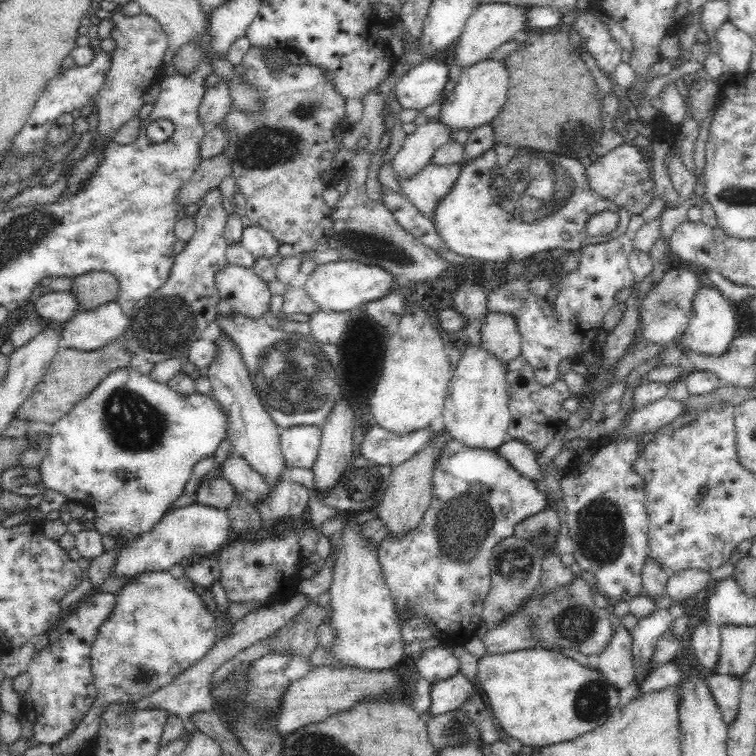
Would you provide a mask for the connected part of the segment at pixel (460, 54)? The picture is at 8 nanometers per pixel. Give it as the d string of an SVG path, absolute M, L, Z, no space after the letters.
M483 3L473 14L468 18L464 30L459 34L457 41L453 44L453 48L441 59L452 66L460 68L469 67L476 61L482 60L490 55L490 52L496 50L501 44L511 41L512 36L518 30L528 30L525 26L527 18L525 18L528 7L519 5L508 5L505 3Z

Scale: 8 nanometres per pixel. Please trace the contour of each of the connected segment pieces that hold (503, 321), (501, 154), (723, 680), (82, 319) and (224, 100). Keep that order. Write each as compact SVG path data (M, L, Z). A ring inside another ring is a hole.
M486 311L481 322L481 345L502 359L505 366L521 353L521 335L516 317L504 311Z
M495 142L492 148L488 148L482 154L468 159L465 163L461 161L456 180L453 180L449 191L436 203L429 216L437 235L444 241L445 248L466 259L476 261L516 260L520 262L536 252L551 251L553 248L582 248L622 236L632 214L592 190L588 182L586 167L580 163L580 160L576 160L575 157L558 156L550 152L550 158L552 158L552 166L550 166L546 162L546 154L548 152L538 152L532 148L514 150L512 146ZM608 209L618 212L617 227L608 234L587 235L584 230L586 218L591 214Z
M714 673L706 677L710 691L722 711L722 718L730 724L739 709L741 676L728 673Z
M118 301L103 303L95 309L78 309L74 316L64 323L62 339L59 346L72 348L78 351L90 352L111 344L119 337L122 338L124 331L128 328L129 316L124 313Z
M220 80L204 91L197 108L197 117L199 123L208 129L220 125L230 110L231 98L229 97L227 82Z

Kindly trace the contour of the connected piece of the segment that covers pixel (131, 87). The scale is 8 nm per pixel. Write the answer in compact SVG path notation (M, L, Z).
M114 10L110 12L109 19L112 22L110 38L114 39L115 48L109 53L110 64L103 87L93 99L99 125L95 131L107 136L99 143L98 149L93 150L85 159L76 162L62 195L75 193L80 185L84 185L81 182L92 172L92 169L96 168L97 162L101 159L103 144L114 138L114 133L123 123L138 115L145 104L145 92L156 83L165 64L164 56L168 48L167 34L154 17L145 13L133 16L126 14L123 10Z

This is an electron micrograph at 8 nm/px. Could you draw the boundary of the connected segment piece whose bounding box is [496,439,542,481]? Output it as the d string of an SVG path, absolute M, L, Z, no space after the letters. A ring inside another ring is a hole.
M506 439L498 448L498 453L508 460L516 470L530 480L542 480L536 459L538 454L525 442L516 439Z

